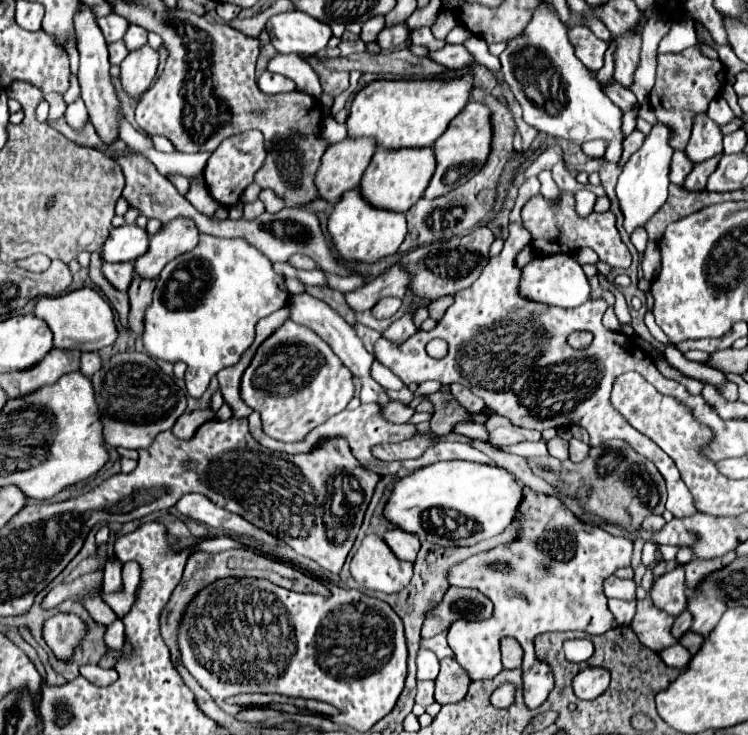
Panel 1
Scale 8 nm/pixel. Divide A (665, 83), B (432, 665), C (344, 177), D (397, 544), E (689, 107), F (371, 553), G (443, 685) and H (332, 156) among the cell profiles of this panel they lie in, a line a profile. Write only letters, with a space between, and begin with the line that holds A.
A E
B
C H
D
F
G

